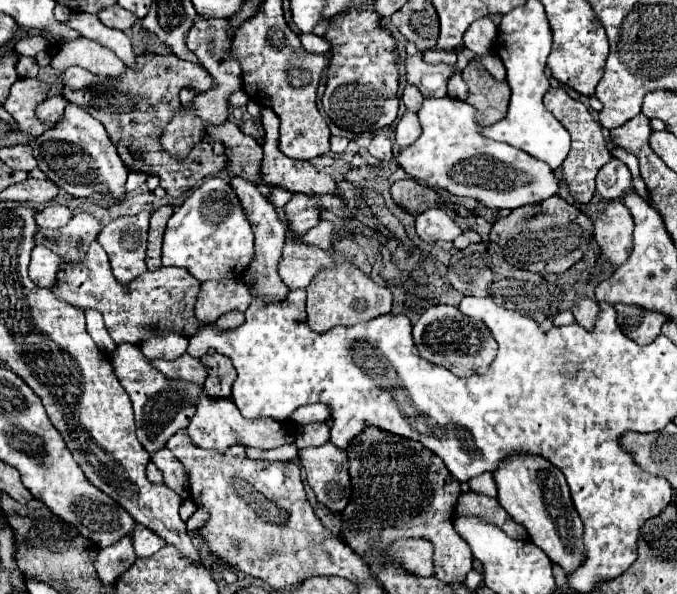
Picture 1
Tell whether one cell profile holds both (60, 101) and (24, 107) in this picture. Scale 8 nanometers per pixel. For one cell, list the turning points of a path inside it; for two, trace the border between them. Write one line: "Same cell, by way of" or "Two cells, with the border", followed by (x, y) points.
Two cells, with the border (49, 97), (46, 98), (46, 100), (44, 100), (35, 109), (35, 113), (38, 117), (38, 120), (41, 121), (41, 123), (53, 123)

